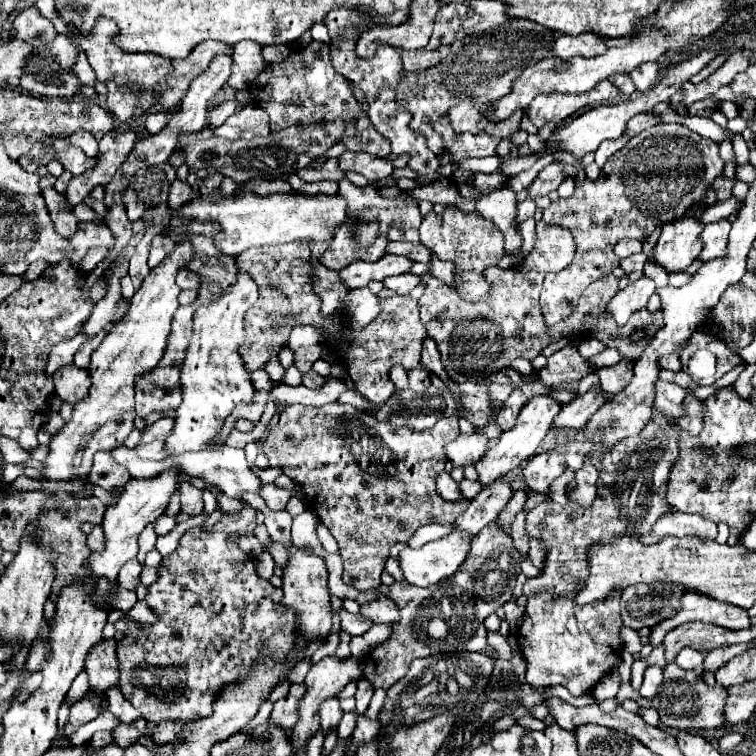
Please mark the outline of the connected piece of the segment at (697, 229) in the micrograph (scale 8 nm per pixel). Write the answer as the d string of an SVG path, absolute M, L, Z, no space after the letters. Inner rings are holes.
M694 205L682 221L666 223L662 227L658 245L654 249L654 263L664 267L666 271L684 271L704 249L704 241L700 239L702 223L700 217L704 213L704 205Z

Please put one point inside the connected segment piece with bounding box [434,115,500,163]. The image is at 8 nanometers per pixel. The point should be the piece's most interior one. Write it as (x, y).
(461, 146)

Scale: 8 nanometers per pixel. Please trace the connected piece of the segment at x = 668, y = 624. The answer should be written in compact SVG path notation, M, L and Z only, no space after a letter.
M688 591L682 599L682 609L672 621L662 621L656 629L652 629L652 643L662 643L664 635L668 629L674 629L682 623L690 621L704 621L704 623L714 623L720 627L728 629L748 629L750 627L750 617L746 609L738 609L736 605L712 599L704 593L692 593Z

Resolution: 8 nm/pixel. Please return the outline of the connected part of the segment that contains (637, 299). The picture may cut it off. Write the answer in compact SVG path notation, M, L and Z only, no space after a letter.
M648 277L630 283L626 289L618 291L616 297L608 303L608 313L614 315L616 323L626 323L634 311L646 307L648 297L654 293L654 289L656 285Z

